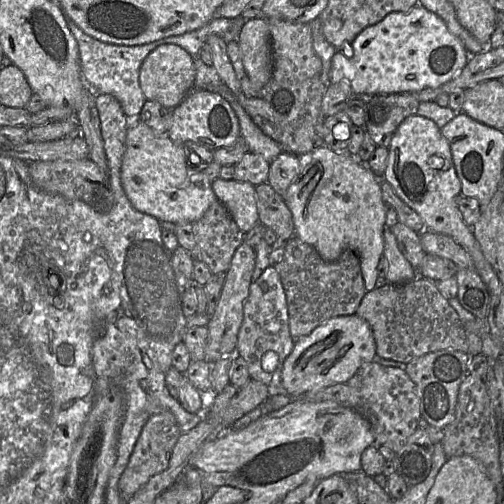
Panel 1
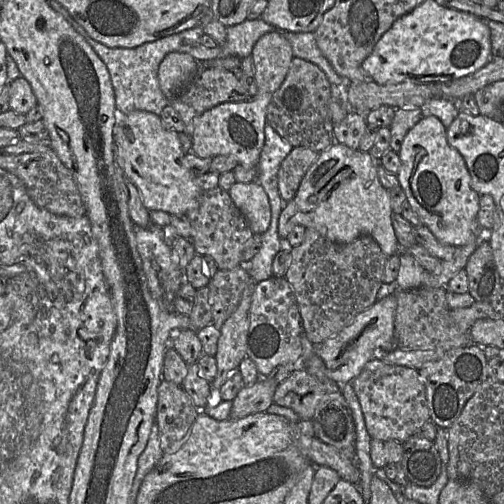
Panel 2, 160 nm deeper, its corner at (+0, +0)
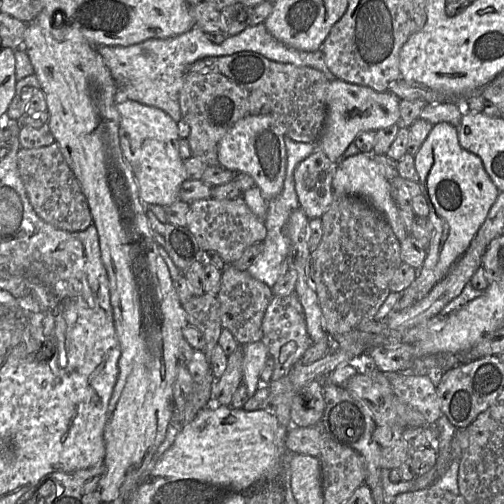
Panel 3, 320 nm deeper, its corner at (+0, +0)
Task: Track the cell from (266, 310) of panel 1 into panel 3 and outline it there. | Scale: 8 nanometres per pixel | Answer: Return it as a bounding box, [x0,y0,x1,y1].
[261,292,313,381]

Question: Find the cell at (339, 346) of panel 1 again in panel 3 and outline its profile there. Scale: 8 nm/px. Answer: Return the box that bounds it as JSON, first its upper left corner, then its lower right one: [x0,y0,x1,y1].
[392,123,500,311]

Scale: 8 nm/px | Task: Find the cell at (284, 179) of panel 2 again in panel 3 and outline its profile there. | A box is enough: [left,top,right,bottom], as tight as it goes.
[294,147,338,219]

